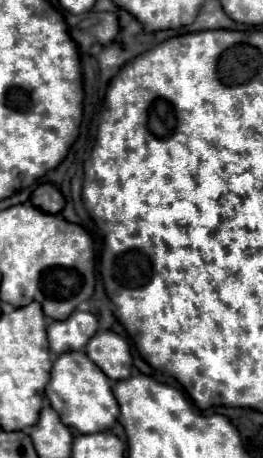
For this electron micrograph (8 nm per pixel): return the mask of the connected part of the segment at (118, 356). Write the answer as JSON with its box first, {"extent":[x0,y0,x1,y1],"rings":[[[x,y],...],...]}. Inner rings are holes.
{"extent":[85,332,131,380],"rings":[[[97,332],[85,346],[87,356],[111,380],[125,380],[131,374],[131,350],[125,338],[115,332]]]}

